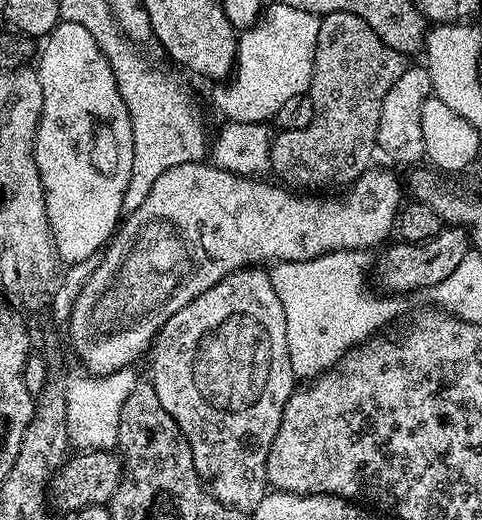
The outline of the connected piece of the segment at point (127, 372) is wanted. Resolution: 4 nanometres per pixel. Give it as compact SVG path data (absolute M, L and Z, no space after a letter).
M132 367L120 368L106 376L80 374L65 385L65 430L74 449L86 452L108 452L117 448L119 413L135 390L138 373Z

